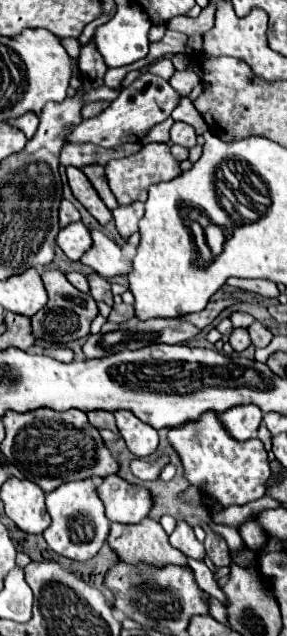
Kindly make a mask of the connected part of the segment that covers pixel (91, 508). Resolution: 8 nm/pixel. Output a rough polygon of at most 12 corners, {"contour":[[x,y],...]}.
{"contour":[[97,481],[47,493],[47,545],[73,561],[109,535]]}

